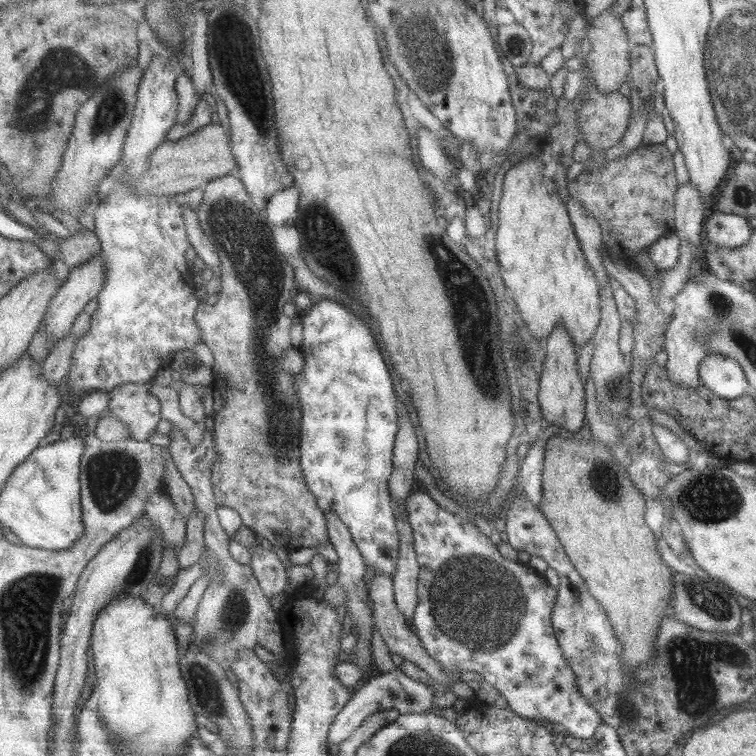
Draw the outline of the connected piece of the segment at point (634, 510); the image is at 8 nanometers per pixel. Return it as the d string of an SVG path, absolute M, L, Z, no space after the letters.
M552 435L546 440L546 453L544 462L544 481L543 481L543 500L540 504L542 512L547 517L547 521L557 534L558 541L561 542L562 548L566 552L566 556L574 564L574 567L579 572L579 576L582 578L583 582L586 584L586 588L589 593L591 593L600 605L604 608L604 612L608 620L611 623L612 629L614 630L614 635L617 640L622 644L621 648L621 662L622 665L628 671L634 671L637 666L641 663L649 662L653 660L653 656L657 654L655 646L652 646L656 635L656 628L659 624L659 619L661 617L668 616L668 600L670 599L671 592L673 592L673 587L671 587L671 576L675 574L663 563L659 553L657 553L657 535L655 534L655 540L653 540L653 534L649 534L649 528L645 525L644 511L645 511L645 501L643 496L635 490L633 483L628 477L627 471L614 459L612 454L609 454L604 447L595 447L595 442L590 439L585 439L580 436L574 436L573 438L565 438L565 436Z

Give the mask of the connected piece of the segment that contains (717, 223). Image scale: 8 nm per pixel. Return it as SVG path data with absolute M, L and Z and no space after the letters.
M710 211L704 218L705 242L711 242L717 247L739 248L747 242L753 232L748 219L741 216Z

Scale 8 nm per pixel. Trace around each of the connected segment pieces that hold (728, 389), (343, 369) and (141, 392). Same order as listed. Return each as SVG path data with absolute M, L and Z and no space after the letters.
M722 354L703 355L697 374L700 383L719 398L734 399L753 393L739 363Z
M329 298L321 299L315 302L315 305L302 315L304 320L304 341L301 346L303 354L306 356L306 368L304 372L299 372L294 375L298 384L298 391L303 405L303 424L302 424L302 467L306 476L307 484L310 489L316 494L319 500L326 501L331 509L343 520L343 523L350 529L359 551L365 557L367 565L370 569L375 569L377 575L391 575L394 577L399 563L399 547L401 547L401 535L397 526L395 512L393 512L393 501L391 501L390 478L394 471L394 448L396 436L400 429L400 424L397 424L399 412L397 412L397 394L395 394L395 382L391 376L391 370L387 366L387 360L375 340L373 330L369 328L369 324L365 324L363 318L359 318L351 308L331 300Z
M125 383L110 392L110 416L126 424L130 438L149 440L162 418L162 402L149 383Z

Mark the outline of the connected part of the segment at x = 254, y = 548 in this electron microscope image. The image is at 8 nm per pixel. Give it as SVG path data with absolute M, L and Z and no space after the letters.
M245 525L239 530L239 534L235 535L235 541L251 551L254 560L251 569L265 596L272 599L281 592L284 593L289 584L289 576L279 556L272 550L262 548L259 536Z

